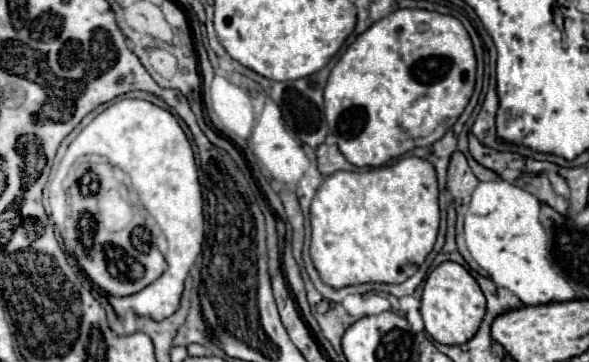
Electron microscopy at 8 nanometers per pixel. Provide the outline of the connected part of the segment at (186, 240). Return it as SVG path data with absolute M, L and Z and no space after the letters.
M121 99L99 113L70 143L56 173L58 182L52 183L55 178L45 179L47 183L45 188L43 185L43 198L41 191L41 203L43 201L43 211L54 226L55 221L51 219L53 209L63 199L63 193L75 183L75 169L83 163L91 165L91 171L98 176L97 221L103 223L105 231L119 231L127 227L137 213L145 215L151 229L151 241L169 265L167 271L153 281L153 285L141 289L141 293L125 297L109 295L107 299L117 315L125 315L127 309L137 315L149 315L155 321L173 315L179 307L183 281L203 245L203 199L199 175L183 129L169 111L141 99Z

